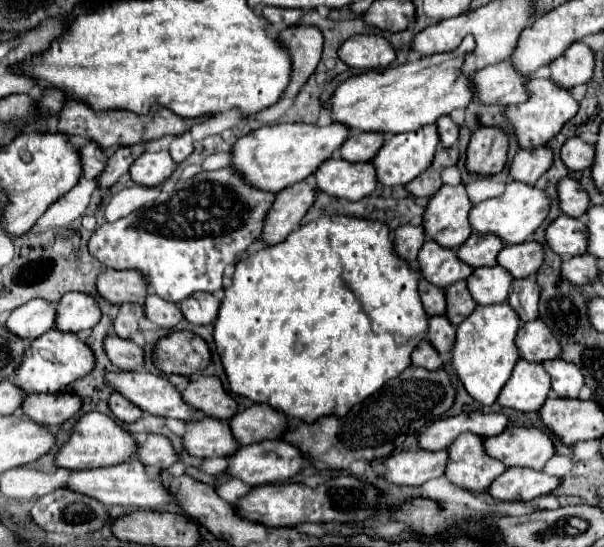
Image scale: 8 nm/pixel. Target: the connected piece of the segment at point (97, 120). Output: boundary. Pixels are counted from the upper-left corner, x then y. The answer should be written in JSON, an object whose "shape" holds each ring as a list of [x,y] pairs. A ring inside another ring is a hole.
{"shape":[[[70,100],[64,104],[64,108],[58,114],[58,132],[66,134],[66,136],[82,136],[86,140],[96,142],[102,150],[108,150],[114,146],[132,146],[132,144],[140,144],[140,142],[152,142],[152,140],[158,140],[162,136],[180,136],[186,130],[190,130],[194,124],[202,124],[206,120],[208,120],[208,116],[182,118],[182,116],[174,114],[172,110],[162,108],[162,106],[154,106],[152,114],[146,114],[146,116],[132,114],[128,110],[94,112],[88,106],[84,106],[84,102]]]}

